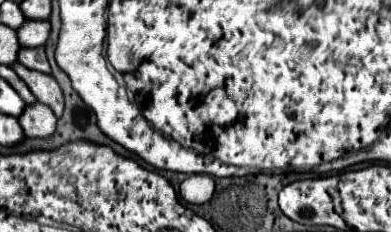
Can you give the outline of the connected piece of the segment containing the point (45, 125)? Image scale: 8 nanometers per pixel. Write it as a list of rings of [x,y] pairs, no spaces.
[[[41,102],[27,106],[19,118],[19,124],[29,138],[51,138],[57,128],[57,118],[51,108],[43,106]]]

